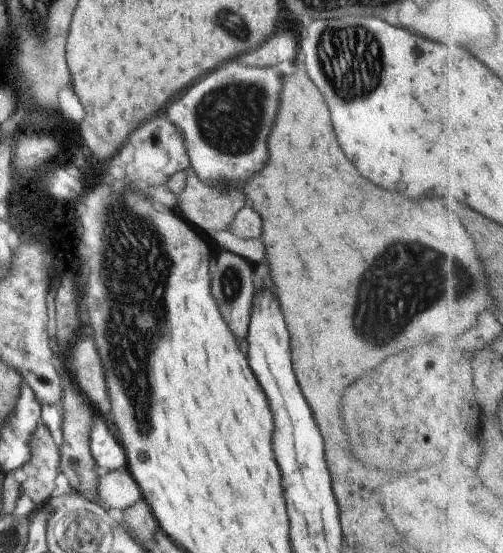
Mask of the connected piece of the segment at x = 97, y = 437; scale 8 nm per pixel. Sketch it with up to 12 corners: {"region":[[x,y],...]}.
{"region":[[94,420],[89,445],[97,468],[127,464],[107,423]]}

